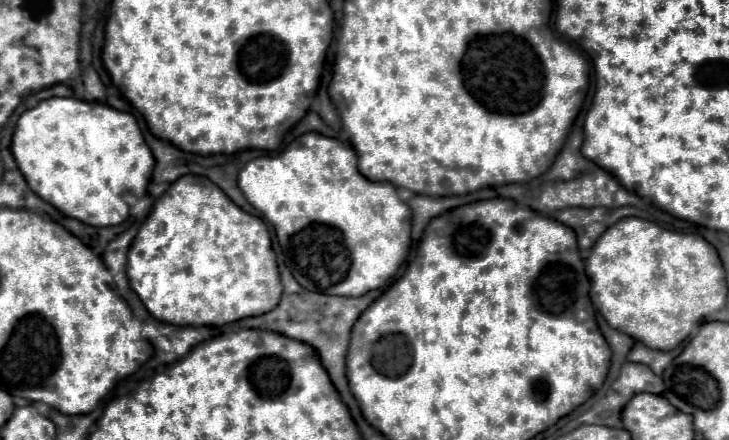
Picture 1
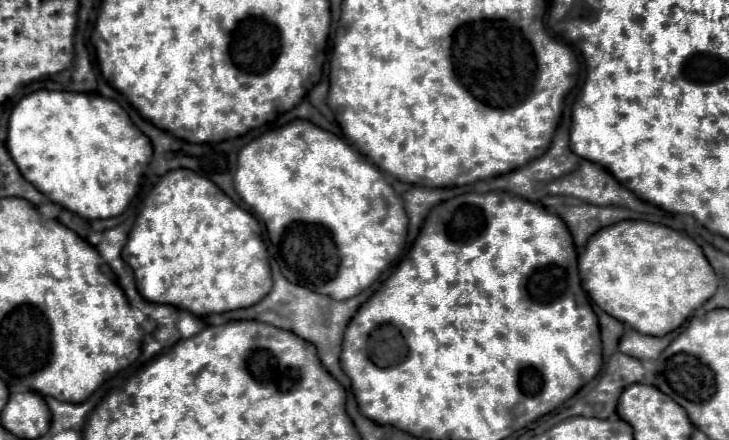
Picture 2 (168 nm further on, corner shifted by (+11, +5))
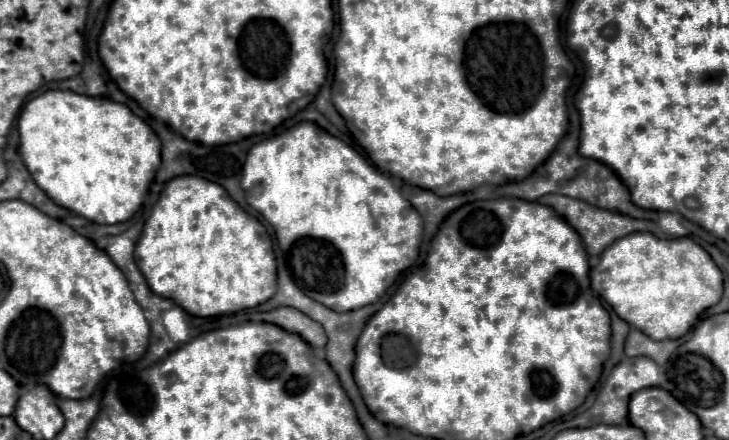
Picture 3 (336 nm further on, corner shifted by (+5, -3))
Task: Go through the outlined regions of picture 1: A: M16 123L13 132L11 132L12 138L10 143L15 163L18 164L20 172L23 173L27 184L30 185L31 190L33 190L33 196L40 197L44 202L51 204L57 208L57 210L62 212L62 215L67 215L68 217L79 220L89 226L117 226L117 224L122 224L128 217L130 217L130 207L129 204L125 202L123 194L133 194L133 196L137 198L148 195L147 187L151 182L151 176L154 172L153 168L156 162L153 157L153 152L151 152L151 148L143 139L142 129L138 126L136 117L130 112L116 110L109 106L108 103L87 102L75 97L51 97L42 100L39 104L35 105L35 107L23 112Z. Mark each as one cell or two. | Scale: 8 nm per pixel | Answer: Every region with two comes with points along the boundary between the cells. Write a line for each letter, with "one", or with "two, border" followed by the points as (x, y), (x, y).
A: one

